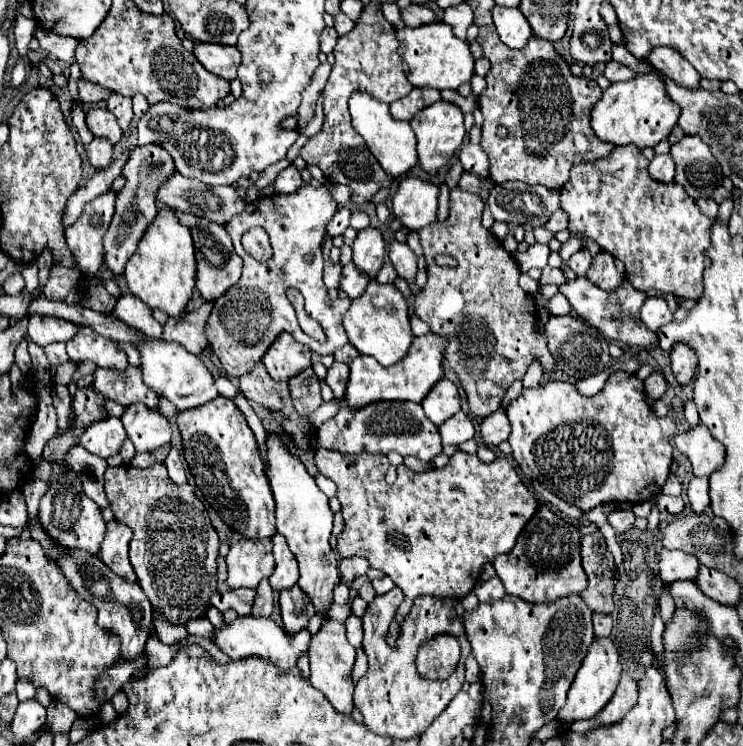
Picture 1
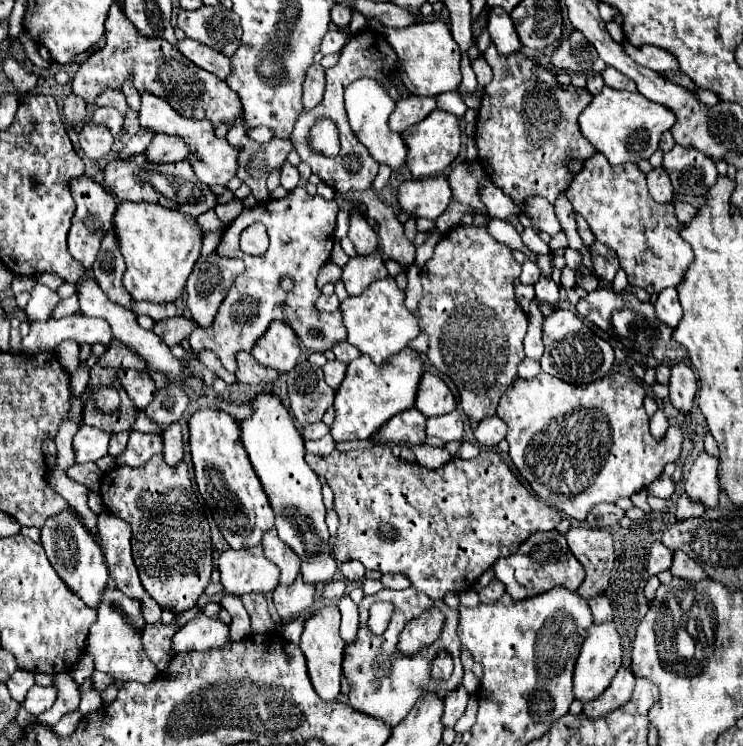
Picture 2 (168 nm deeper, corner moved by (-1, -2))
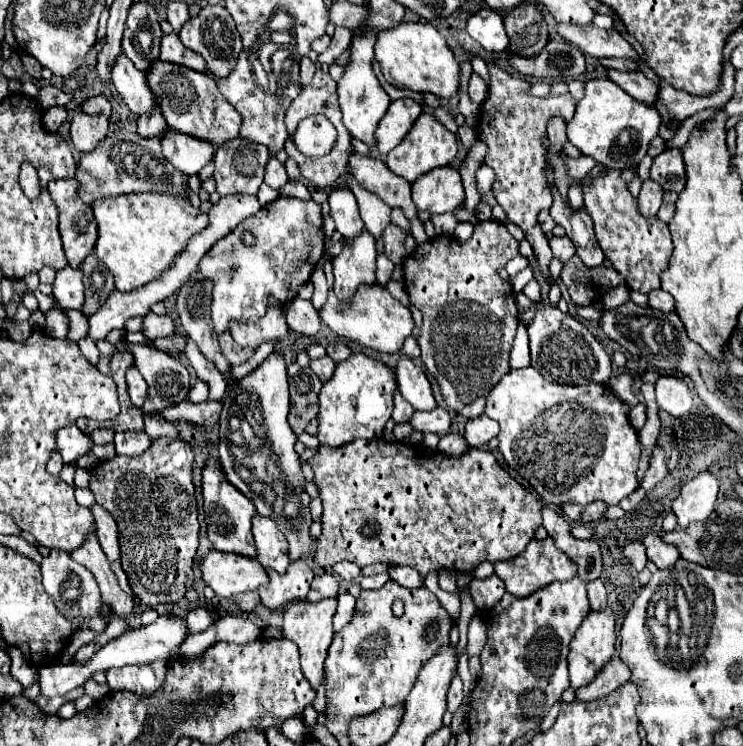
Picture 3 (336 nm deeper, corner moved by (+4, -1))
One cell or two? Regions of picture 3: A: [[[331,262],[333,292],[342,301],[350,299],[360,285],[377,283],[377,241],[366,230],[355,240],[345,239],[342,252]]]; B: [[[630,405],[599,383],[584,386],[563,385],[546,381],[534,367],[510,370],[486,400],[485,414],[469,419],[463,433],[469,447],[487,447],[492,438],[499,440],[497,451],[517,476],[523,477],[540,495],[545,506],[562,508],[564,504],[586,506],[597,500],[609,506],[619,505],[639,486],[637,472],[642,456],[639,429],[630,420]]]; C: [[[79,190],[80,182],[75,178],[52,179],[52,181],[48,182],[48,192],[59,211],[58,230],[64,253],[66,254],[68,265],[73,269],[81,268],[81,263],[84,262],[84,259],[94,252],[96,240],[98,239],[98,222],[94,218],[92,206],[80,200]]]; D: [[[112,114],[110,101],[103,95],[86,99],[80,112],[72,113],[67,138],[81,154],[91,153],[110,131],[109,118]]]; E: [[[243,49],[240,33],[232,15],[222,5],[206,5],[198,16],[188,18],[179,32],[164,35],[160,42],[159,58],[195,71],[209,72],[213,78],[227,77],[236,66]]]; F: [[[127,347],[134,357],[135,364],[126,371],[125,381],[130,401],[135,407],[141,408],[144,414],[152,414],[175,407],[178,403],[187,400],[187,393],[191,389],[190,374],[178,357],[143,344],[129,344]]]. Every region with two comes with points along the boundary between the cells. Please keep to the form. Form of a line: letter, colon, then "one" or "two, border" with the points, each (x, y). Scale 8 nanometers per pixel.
A: one
B: two, border (484, 414), (497, 422), (497, 436)
C: one
D: two, border (81, 110), (89, 114), (105, 115), (108, 118)
E: two, border (177, 33), (179, 40), (186, 47), (197, 52), (203, 58), (207, 71)
F: two, border (135, 364), (134, 366), (141, 373), (147, 386), (146, 396), (140, 405), (141, 407)

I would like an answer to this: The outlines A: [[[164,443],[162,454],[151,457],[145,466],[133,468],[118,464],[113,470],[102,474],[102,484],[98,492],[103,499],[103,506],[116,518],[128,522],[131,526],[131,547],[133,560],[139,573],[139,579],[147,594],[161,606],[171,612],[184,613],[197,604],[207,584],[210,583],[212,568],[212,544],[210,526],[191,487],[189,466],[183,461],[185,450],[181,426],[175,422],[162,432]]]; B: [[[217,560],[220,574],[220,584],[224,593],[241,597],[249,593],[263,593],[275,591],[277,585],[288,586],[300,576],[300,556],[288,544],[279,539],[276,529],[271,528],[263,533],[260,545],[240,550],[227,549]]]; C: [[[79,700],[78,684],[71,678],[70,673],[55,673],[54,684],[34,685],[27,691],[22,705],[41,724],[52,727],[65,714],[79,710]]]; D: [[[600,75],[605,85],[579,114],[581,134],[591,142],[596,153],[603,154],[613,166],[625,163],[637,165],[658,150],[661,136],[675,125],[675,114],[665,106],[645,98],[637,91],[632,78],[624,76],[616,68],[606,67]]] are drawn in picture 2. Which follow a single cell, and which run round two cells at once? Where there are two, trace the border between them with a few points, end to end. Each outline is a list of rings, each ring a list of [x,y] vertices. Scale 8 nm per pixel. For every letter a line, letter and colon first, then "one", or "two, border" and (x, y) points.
A: two, border (162, 452), (162, 458), (170, 464), (182, 461)
B: two, border (260, 545), (264, 555), (279, 569), (279, 584)
C: two, border (54, 684), (57, 692), (53, 704), (37, 717)
D: two, border (605, 85), (621, 89), (636, 91)

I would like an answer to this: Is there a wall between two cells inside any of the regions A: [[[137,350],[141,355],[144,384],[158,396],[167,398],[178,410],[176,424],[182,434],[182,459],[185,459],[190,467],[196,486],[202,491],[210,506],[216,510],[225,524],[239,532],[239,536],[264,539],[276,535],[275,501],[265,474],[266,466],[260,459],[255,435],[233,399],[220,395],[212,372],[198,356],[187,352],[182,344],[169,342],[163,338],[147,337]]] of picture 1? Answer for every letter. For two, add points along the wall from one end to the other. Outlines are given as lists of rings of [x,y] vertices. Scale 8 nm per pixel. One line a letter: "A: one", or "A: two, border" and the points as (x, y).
A: two, border (220, 395), (201, 405), (183, 409), (178, 413)

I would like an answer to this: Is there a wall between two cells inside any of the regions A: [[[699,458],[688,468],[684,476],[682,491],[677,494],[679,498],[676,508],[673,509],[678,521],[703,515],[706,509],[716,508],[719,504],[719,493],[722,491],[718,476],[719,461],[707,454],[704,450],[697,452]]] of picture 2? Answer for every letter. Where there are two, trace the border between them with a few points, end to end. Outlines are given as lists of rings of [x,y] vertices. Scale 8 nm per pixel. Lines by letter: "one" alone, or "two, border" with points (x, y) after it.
A: two, border (682, 491), (693, 501), (700, 503), (706, 508)

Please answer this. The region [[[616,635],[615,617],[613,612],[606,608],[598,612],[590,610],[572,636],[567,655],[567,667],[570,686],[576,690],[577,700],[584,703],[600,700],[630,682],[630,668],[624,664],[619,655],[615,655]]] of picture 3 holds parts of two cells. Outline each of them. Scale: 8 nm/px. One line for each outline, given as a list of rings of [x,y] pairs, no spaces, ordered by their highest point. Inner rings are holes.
[[[606,608],[603,611],[592,611],[586,615],[574,636],[572,636],[569,653],[567,655],[567,667],[569,669],[570,686],[572,689],[580,689],[594,681],[598,673],[606,668],[613,656],[615,656],[615,617],[613,612]]]
[[[615,655],[606,665],[606,668],[598,673],[592,683],[576,690],[576,698],[579,701],[588,703],[608,697],[616,689],[627,685],[630,682],[630,677],[630,668],[624,664],[619,655]]]

